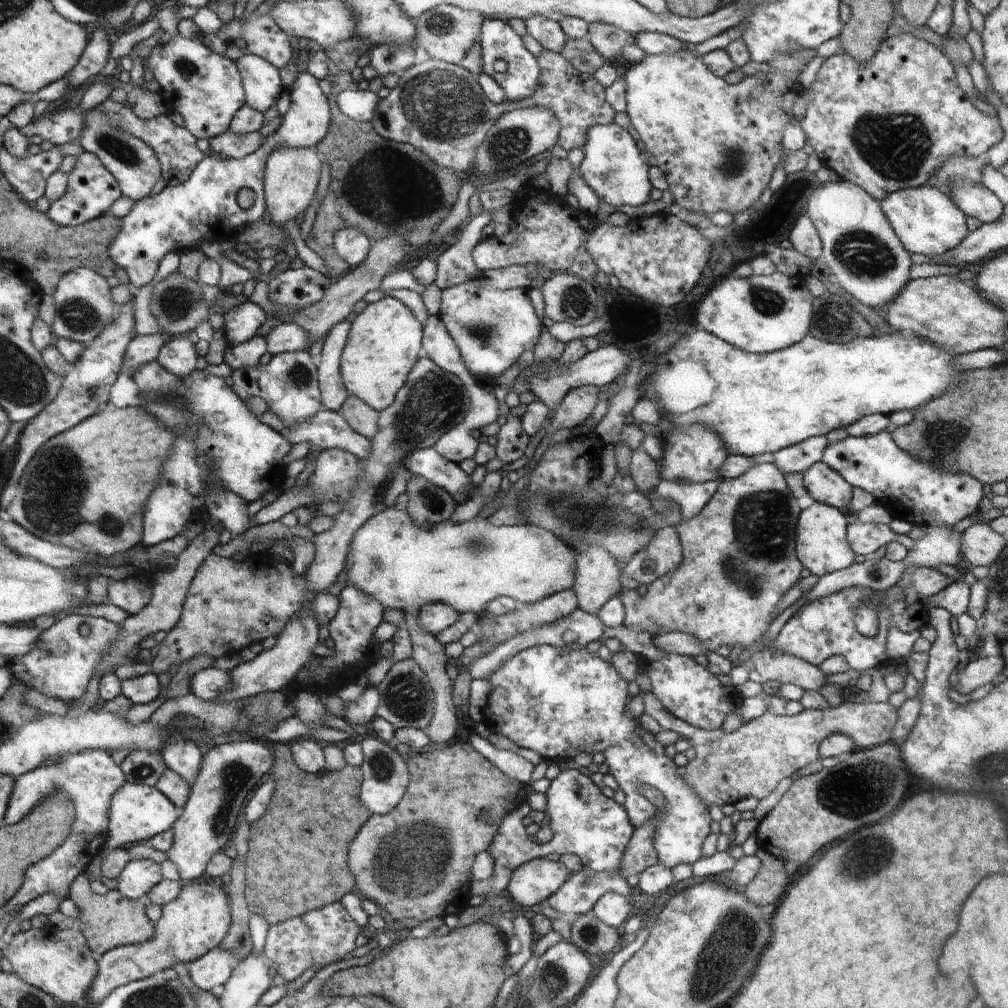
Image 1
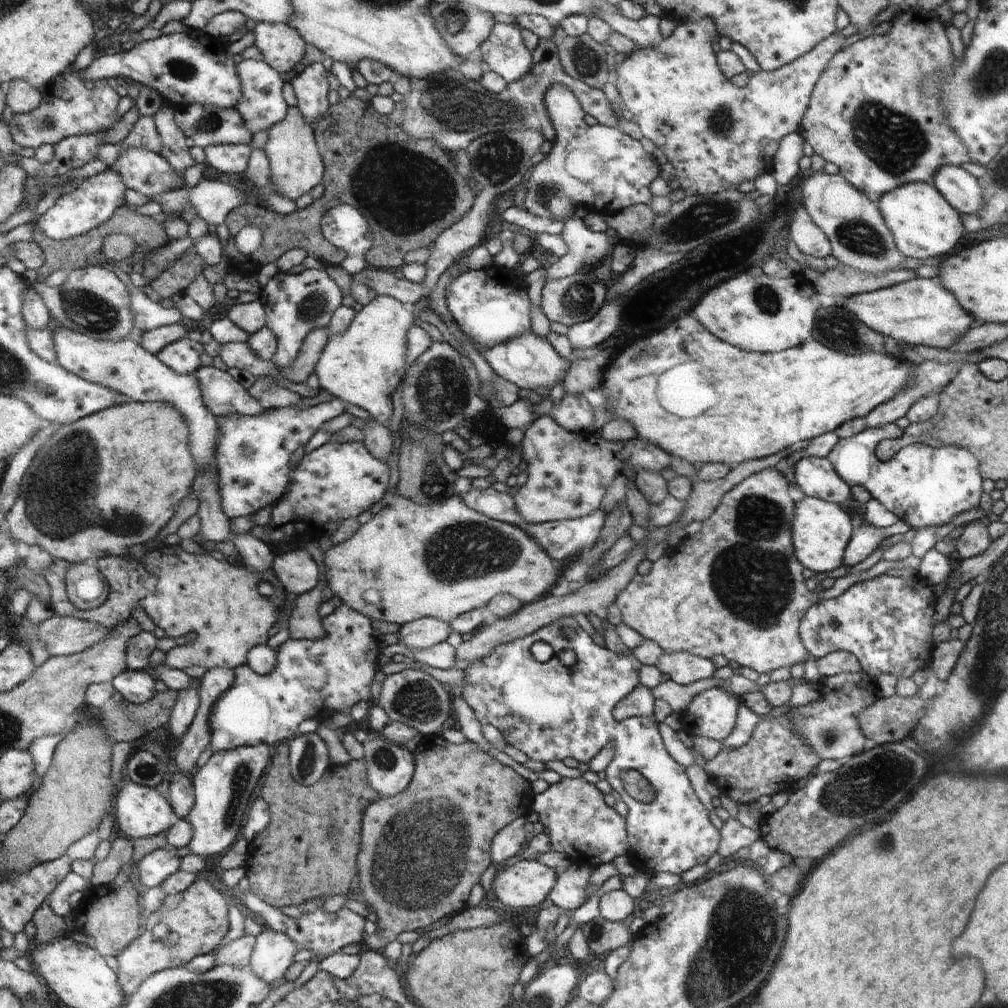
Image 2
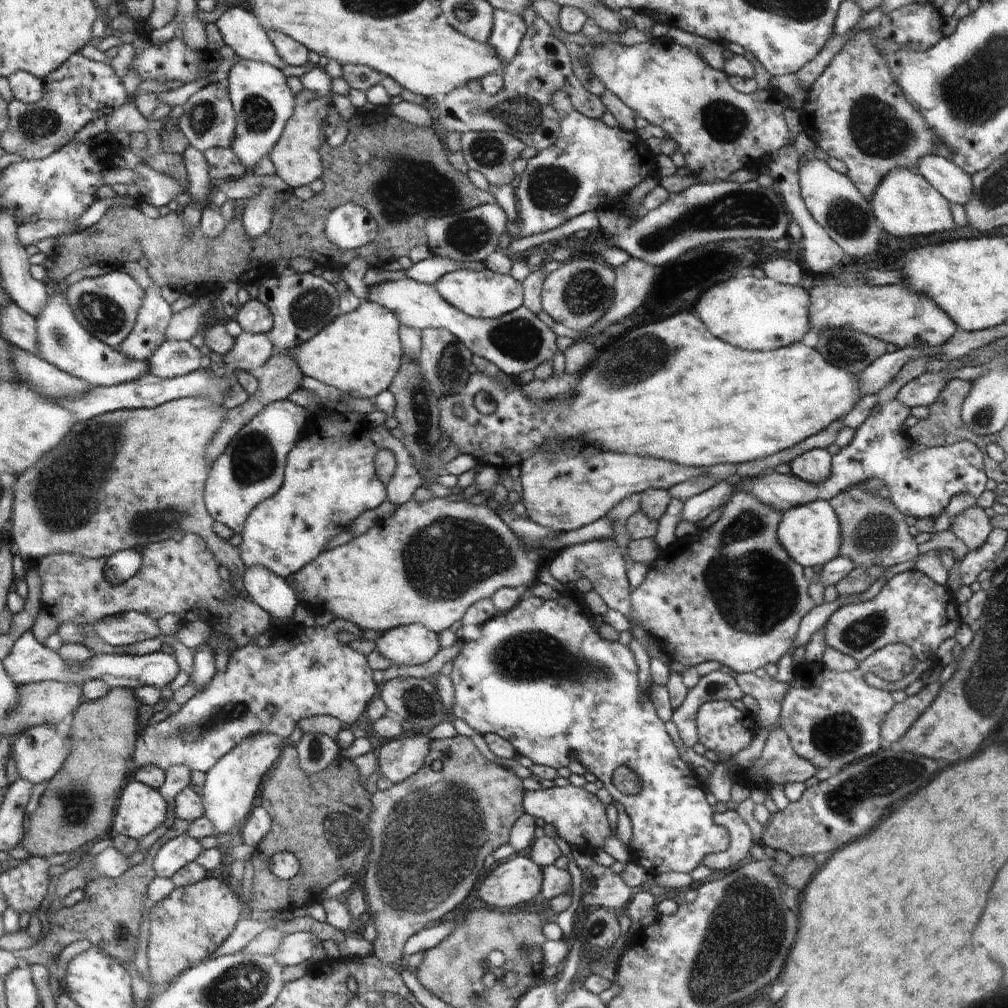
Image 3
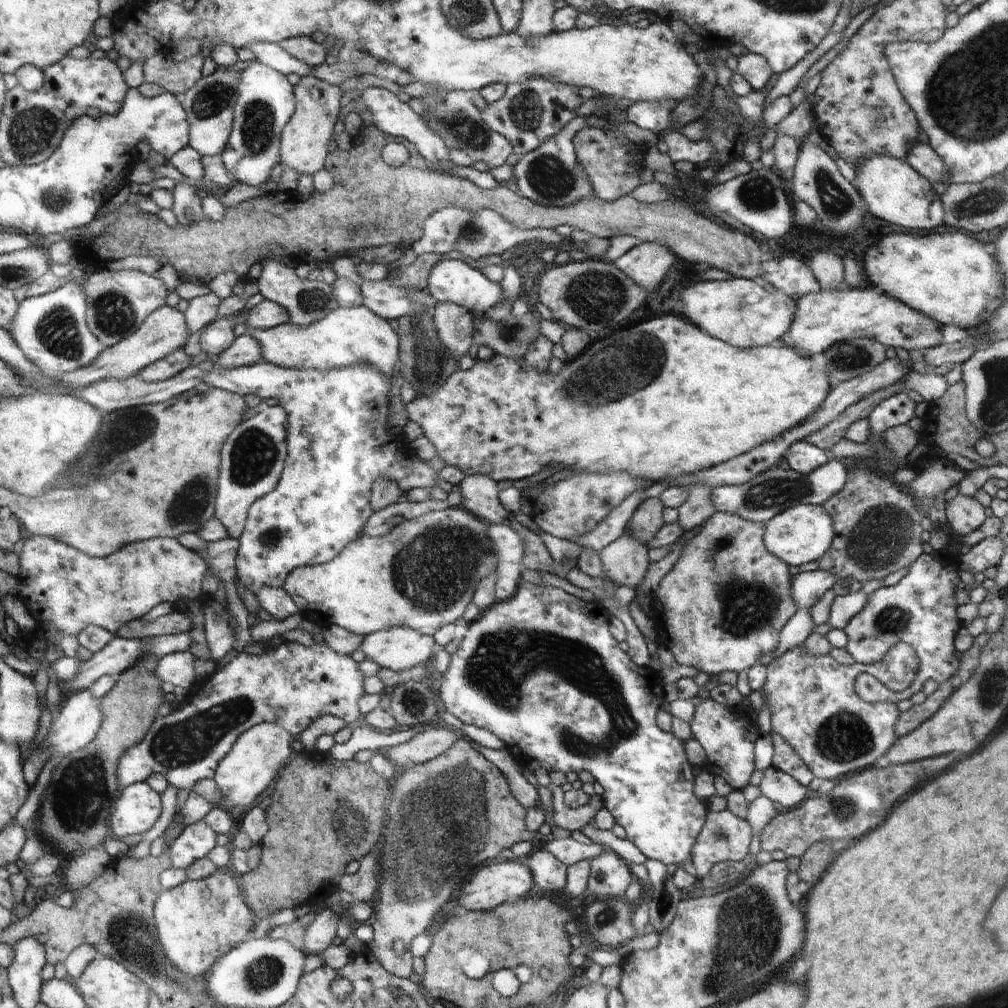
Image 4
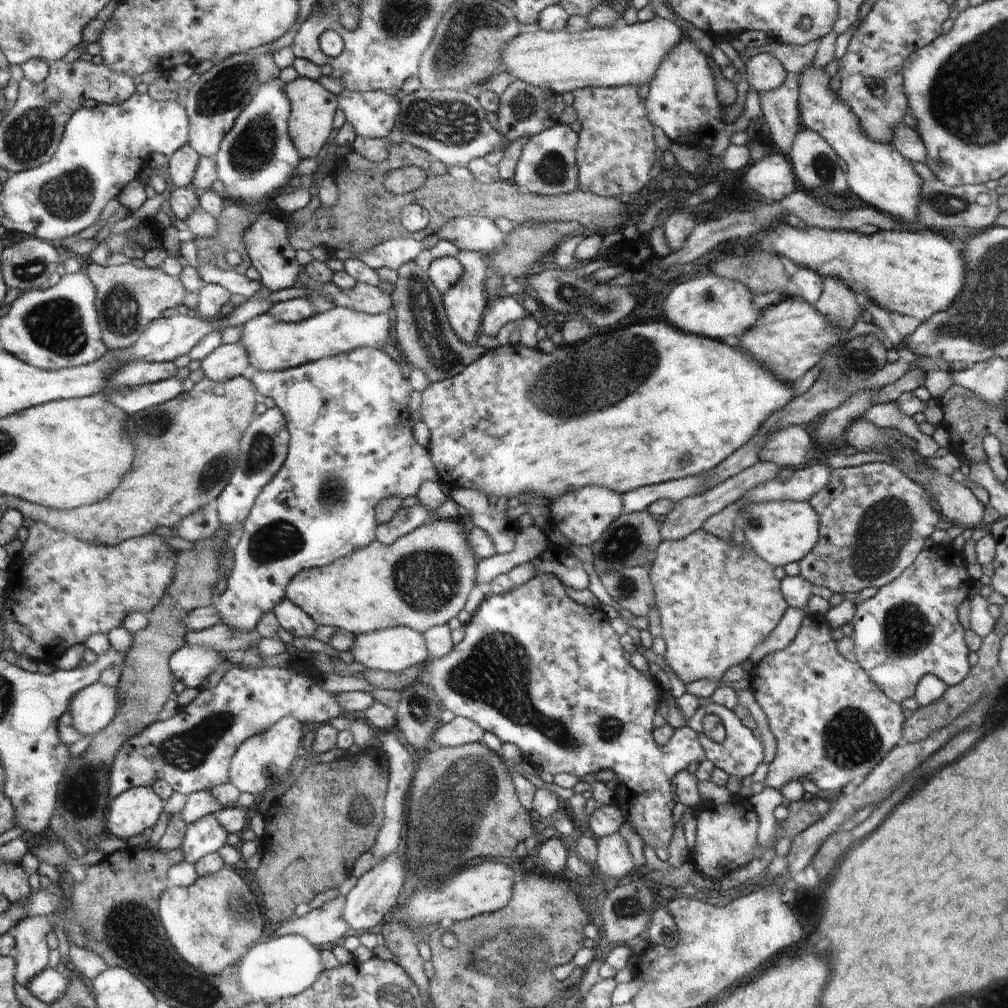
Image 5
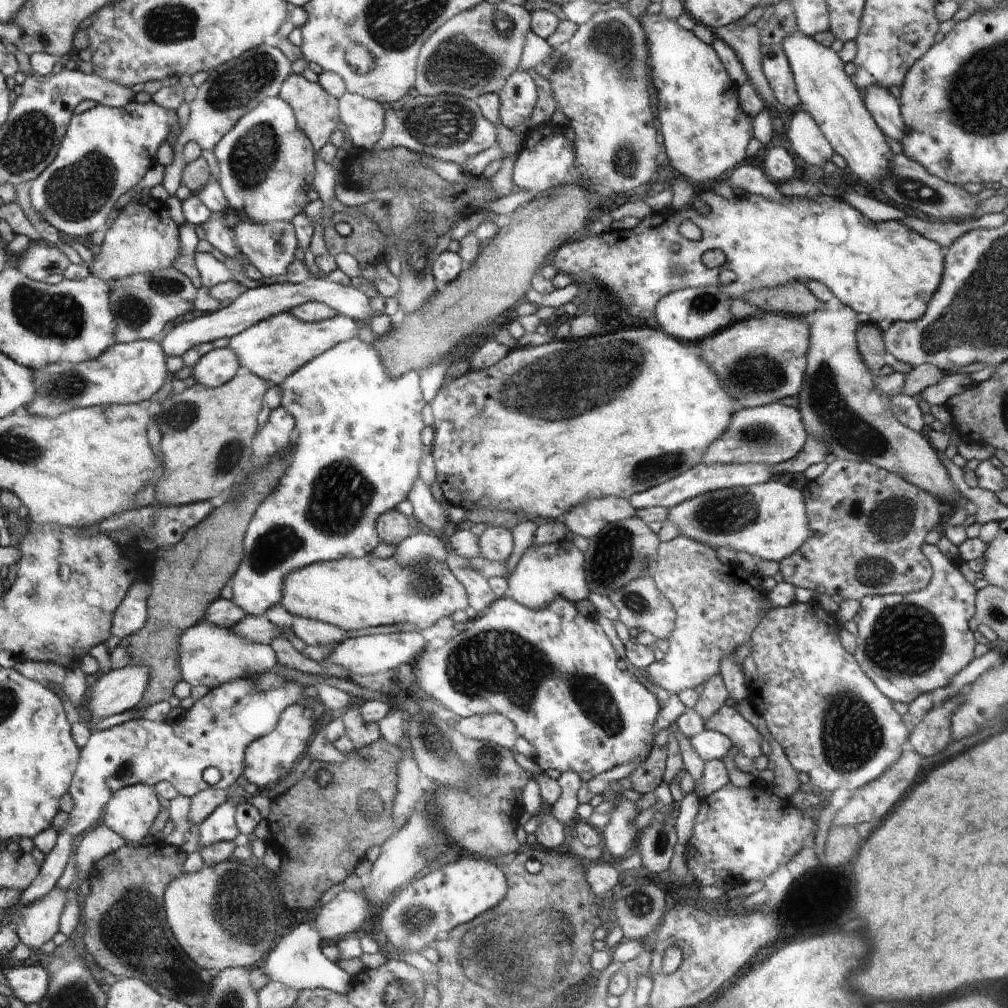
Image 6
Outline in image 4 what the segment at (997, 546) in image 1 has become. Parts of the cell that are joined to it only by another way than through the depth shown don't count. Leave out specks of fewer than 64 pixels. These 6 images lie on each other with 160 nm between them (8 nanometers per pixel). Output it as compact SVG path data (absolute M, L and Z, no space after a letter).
M958 493L945 504L945 515L954 536L970 534L982 526L986 520L984 507L975 497L965 497Z

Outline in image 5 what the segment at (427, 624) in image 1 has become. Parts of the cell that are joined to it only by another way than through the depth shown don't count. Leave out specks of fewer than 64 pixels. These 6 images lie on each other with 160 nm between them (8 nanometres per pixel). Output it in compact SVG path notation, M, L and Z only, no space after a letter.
M388 627L356 635L348 651L352 654L353 662L362 664L366 669L388 671L391 674L397 674L410 666L424 665L429 658L423 633L408 627Z

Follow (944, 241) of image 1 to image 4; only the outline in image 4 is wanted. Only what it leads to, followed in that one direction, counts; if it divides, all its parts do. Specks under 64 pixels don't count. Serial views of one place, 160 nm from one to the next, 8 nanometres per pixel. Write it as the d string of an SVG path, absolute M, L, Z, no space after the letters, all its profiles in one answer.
M872 155L866 163L855 168L856 183L864 200L867 200L869 212L904 230L934 230L944 224L944 207L940 195L932 188L932 183L917 173L905 159L888 155Z

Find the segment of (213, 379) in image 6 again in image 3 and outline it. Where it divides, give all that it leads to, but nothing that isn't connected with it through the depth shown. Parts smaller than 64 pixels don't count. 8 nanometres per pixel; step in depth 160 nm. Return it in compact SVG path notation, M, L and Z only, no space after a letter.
M243 332L235 339L233 350L223 356L223 362L226 365L234 363L236 371L255 372L275 354L275 350L268 335Z

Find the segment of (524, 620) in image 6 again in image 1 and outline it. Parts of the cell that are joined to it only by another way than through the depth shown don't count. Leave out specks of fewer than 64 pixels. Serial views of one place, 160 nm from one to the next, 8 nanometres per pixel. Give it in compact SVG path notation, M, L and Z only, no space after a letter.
M539 644L516 653L487 679L491 689L484 712L485 721L492 732L504 734L519 747L538 752L543 759L554 756L573 759L580 752L591 755L602 752L609 766L609 773L614 776L619 789L625 794L623 807L627 810L635 830L648 824L657 812L660 812L660 809L638 792L638 784L649 784L664 794L662 820L655 828L654 836L658 863L672 869L676 864L693 865L702 858L702 845L710 834L710 814L704 806L705 802L692 790L685 778L676 774L678 766L674 766L673 758L666 754L666 746L662 746L650 731L642 730L643 724L638 722L638 719L626 716L626 708L630 702L629 682L619 675L615 665L600 658L598 653L590 653L586 647L576 650Z

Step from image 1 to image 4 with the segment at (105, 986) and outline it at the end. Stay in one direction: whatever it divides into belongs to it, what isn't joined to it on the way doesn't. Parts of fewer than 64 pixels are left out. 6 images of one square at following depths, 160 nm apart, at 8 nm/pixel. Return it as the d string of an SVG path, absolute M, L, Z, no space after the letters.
M220 871L162 890L155 900L154 917L158 943L165 956L180 972L192 978L208 975L217 960L240 944L242 930L254 929L250 906L246 906L240 888L230 874Z

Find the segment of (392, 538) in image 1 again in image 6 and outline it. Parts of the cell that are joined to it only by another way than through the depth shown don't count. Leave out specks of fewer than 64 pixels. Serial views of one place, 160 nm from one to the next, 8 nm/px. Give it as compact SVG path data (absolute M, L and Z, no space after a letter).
M373 554L315 562L292 572L280 602L296 617L330 623L345 631L404 622L428 628L456 610L465 611L469 603L467 589L446 562L410 565L396 556L384 559Z

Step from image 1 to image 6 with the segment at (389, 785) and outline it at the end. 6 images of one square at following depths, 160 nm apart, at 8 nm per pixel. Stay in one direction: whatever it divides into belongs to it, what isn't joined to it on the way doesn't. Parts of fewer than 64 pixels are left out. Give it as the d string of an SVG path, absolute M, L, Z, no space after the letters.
M498 713L461 717L456 729L461 733L464 732L464 736L485 740L511 751L514 750L516 741L520 738L514 723Z

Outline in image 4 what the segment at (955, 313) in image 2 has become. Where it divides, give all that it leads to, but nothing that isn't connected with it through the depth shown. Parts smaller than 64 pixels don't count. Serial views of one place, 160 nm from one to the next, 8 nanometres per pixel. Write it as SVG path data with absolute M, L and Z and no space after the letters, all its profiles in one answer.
M870 284L805 294L797 300L796 306L790 331L778 343L799 350L804 357L823 353L828 347L848 339L872 339L887 348L904 348L908 352L942 344L942 332L937 323Z

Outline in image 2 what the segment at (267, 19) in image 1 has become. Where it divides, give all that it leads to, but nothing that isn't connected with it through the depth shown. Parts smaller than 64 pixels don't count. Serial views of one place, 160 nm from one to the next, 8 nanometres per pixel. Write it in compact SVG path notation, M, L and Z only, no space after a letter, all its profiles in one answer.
M259 22L253 30L254 46L280 74L290 72L304 58L304 41L299 32L286 23Z

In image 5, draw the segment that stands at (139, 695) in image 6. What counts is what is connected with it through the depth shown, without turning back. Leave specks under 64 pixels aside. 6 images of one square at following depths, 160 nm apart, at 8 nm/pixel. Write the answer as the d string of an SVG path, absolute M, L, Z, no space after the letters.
M99 680L84 687L72 699L71 711L76 731L80 736L95 735L112 722L119 707L116 687L102 684Z

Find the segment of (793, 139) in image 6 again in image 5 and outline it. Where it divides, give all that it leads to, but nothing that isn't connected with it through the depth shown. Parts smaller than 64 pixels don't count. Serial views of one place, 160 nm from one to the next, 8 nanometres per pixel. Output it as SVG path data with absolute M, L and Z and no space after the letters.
M801 126L793 140L793 145L786 155L792 168L794 176L802 184L804 190L820 190L822 194L842 194L849 184L846 184L846 175L838 166L836 151L811 128Z

